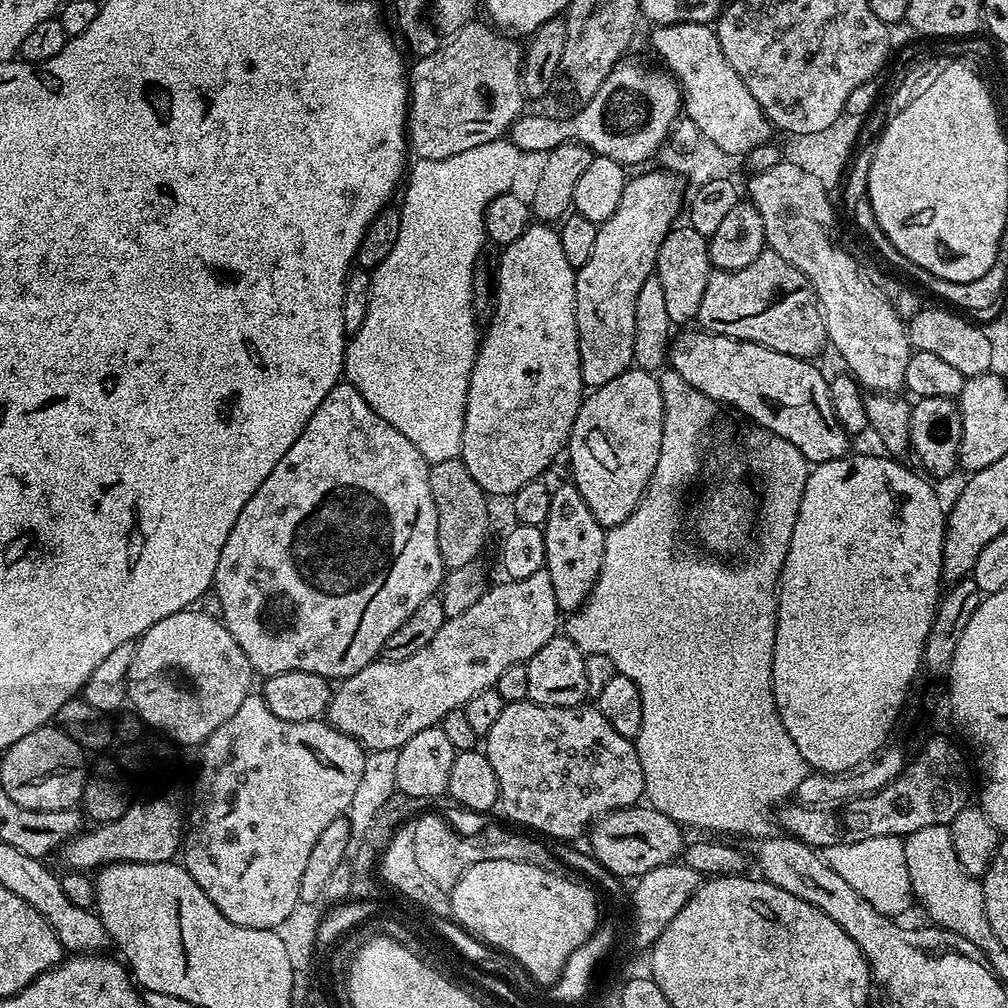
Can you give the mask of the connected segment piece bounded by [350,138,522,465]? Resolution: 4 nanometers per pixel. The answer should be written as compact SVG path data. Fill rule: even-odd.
M501 138L494 142L482 142L482 146L474 146L474 150L465 150L462 154L454 154L454 158L442 158L441 160L421 160L415 161L416 165L409 167L406 172L406 183L402 188L402 196L404 192L404 205L399 205L400 225L398 226L398 239L394 242L394 250L390 250L390 254L386 254L386 258L382 258L382 262L377 268L371 269L372 281L370 282L370 298L366 306L366 316L362 322L362 326L358 331L351 333L350 340L356 343L356 377L354 383L358 394L362 394L362 398L366 398L366 402L370 406L370 410L374 410L374 414L378 414L378 418L386 418L386 422L390 422L390 426L394 426L394 430L398 430L398 434L406 434L406 438L410 438L410 442L414 442L414 446L418 446L418 454L422 454L422 458L426 458L429 465L438 462L446 462L447 460L455 460L460 455L460 447L462 446L462 430L464 429L464 419L466 418L466 398L468 397L468 387L470 386L470 374L474 370L474 362L476 361L476 350L478 347L478 325L476 315L472 309L472 271L476 265L476 260L481 252L486 248L486 237L484 234L484 211L486 206L495 196L503 192L513 191L516 175L520 172L520 158L522 152L508 138Z

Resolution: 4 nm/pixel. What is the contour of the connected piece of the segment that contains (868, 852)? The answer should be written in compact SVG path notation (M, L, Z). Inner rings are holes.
M875 836L862 842L826 847L821 855L829 862L830 868L849 882L854 890L858 890L875 909L884 916L898 918L914 904L904 843L898 836Z

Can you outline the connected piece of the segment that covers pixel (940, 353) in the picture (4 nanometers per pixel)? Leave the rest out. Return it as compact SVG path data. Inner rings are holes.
M924 306L918 314L906 320L909 345L915 351L935 354L936 357L943 358L949 366L954 366L954 370L958 370L958 374L966 378L981 376L983 372L989 371L990 345L983 327L959 311L949 310L944 306L936 307L940 308Z

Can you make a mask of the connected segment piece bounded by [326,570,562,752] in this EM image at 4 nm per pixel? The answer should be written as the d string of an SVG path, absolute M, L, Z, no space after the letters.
M541 570L538 574L530 574L530 578L505 579L503 583L493 588L491 585L480 595L478 602L470 606L470 610L445 619L442 630L438 630L438 634L434 634L434 638L430 638L429 644L422 646L418 654L410 654L410 658L401 660L377 658L371 664L362 666L362 670L353 676L344 677L335 685L332 701L328 703L327 723L353 736L365 749L374 752L398 750L406 741L414 738L418 730L437 727L440 720L450 714L450 710L463 708L470 698L474 698L474 694L496 685L499 676L510 670L510 666L523 664L538 654L538 650L542 650L542 646L557 635L562 620L550 574Z

